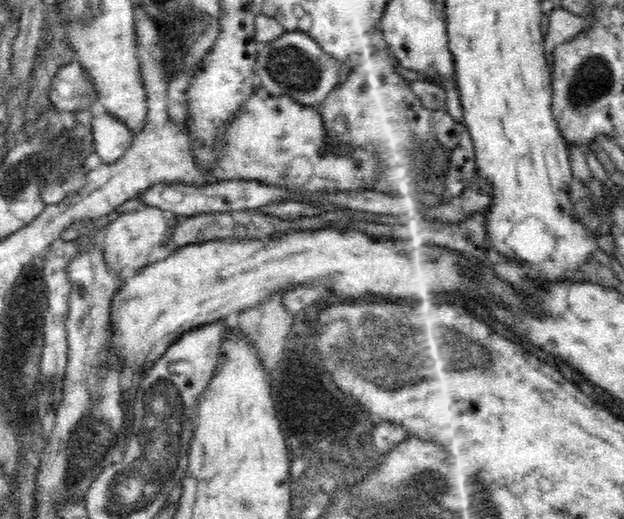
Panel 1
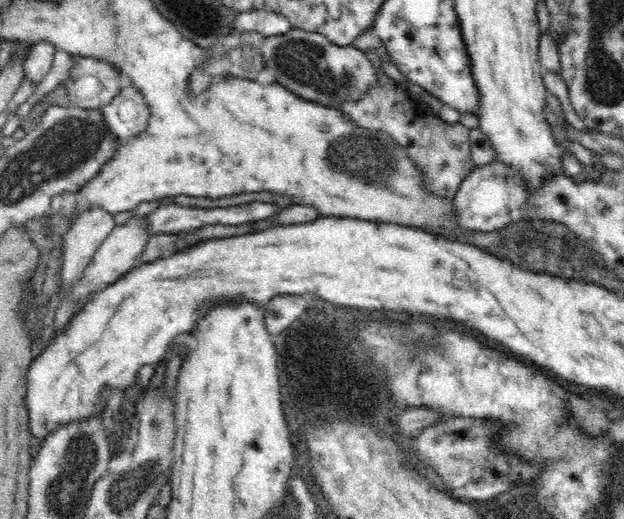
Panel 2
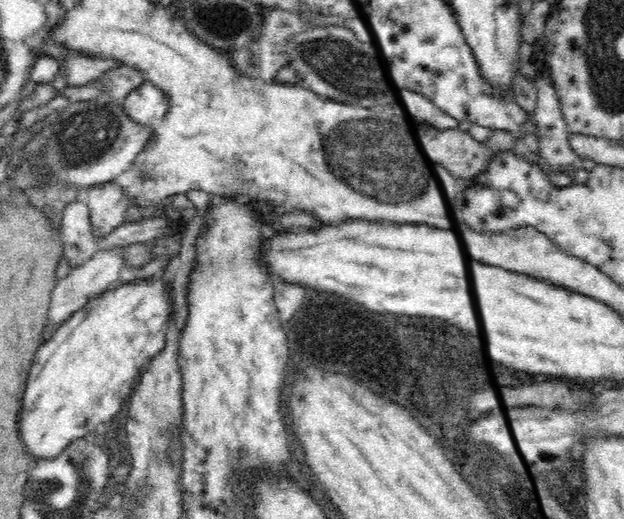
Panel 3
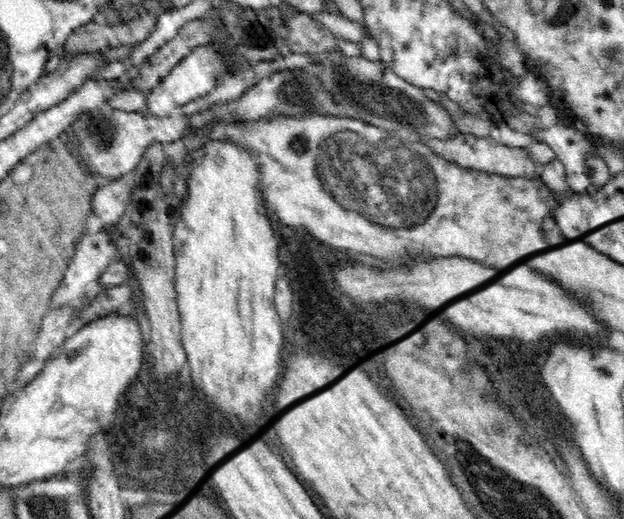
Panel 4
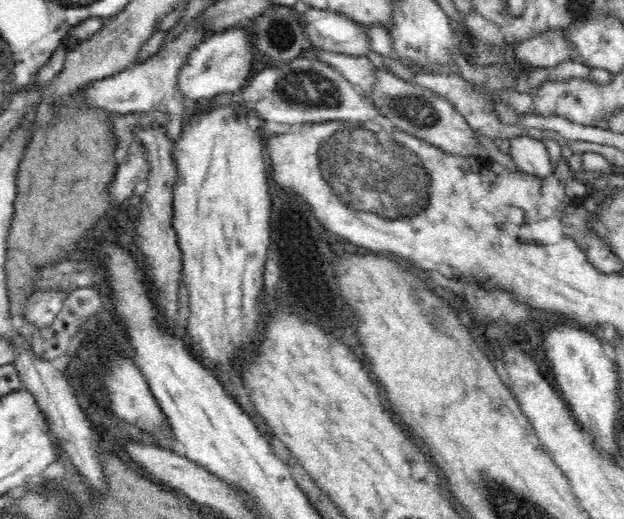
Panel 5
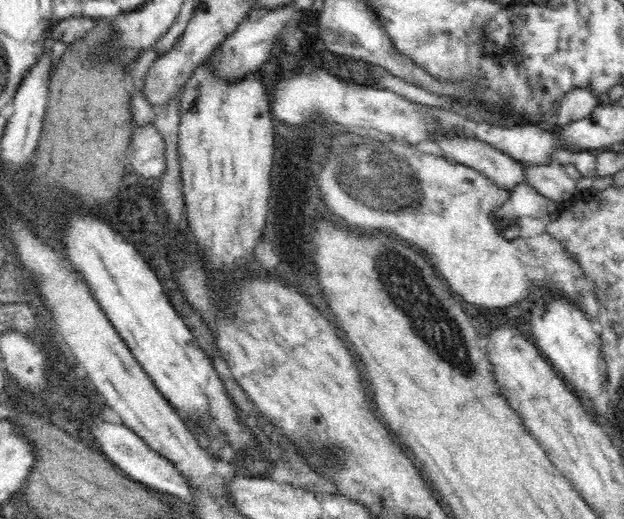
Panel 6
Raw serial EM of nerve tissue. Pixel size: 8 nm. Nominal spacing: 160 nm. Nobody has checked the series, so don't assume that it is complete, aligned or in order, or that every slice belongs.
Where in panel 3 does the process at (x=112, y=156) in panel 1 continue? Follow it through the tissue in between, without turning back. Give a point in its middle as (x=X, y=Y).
(x=146, y=105)

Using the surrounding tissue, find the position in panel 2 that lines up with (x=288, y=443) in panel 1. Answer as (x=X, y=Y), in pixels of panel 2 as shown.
(x=287, y=439)

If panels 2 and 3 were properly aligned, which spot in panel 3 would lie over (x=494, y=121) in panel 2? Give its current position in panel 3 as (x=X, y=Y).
(x=483, y=126)

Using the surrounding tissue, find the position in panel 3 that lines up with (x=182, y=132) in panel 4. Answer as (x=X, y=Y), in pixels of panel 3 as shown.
(x=187, y=125)

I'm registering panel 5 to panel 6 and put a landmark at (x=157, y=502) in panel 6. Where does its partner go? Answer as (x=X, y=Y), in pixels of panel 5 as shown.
(x=157, y=502)

